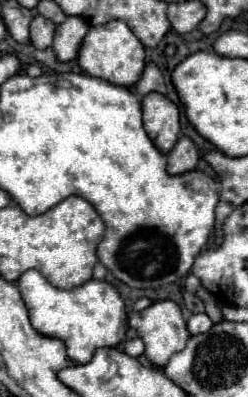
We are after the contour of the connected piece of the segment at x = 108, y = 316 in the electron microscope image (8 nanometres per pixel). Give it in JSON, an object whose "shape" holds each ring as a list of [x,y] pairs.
{"shape":[[[25,271],[25,275],[17,279],[17,287],[27,305],[33,329],[45,337],[61,339],[73,363],[89,363],[97,347],[115,347],[125,337],[125,303],[107,281],[89,279],[81,287],[57,289],[39,271]]]}

